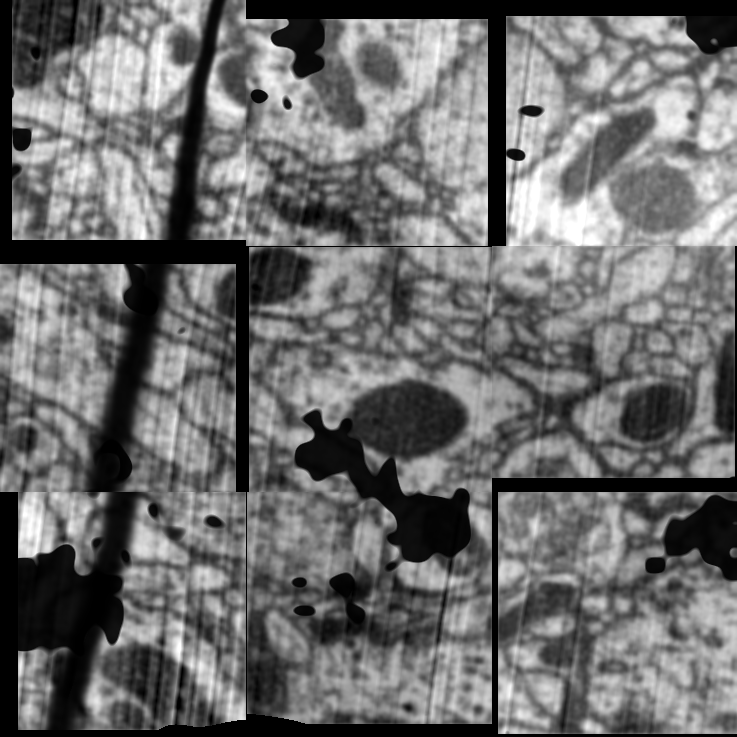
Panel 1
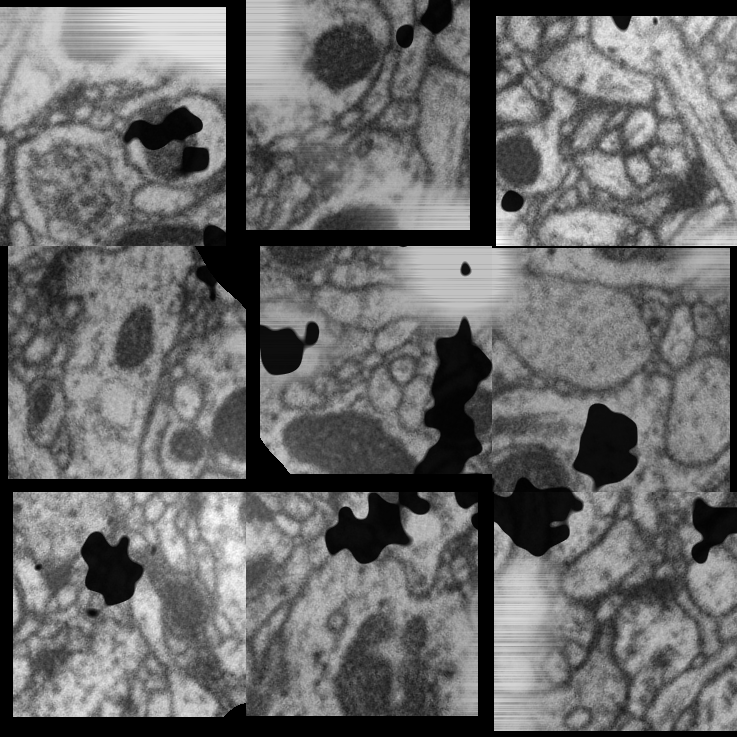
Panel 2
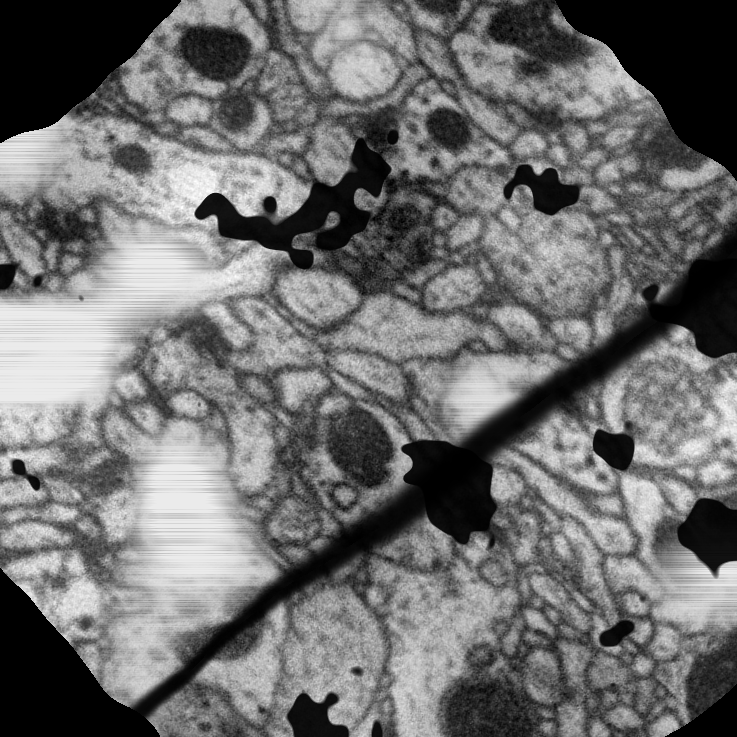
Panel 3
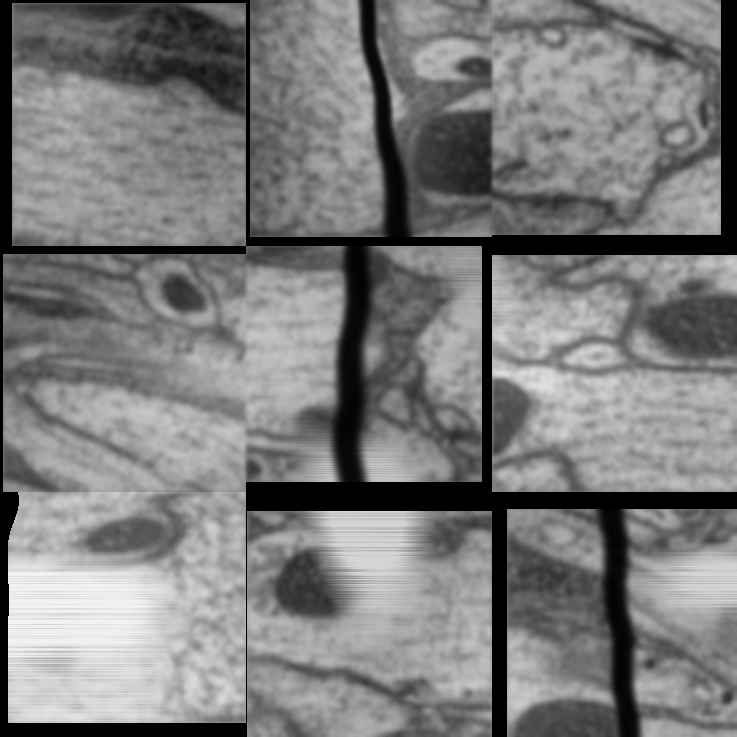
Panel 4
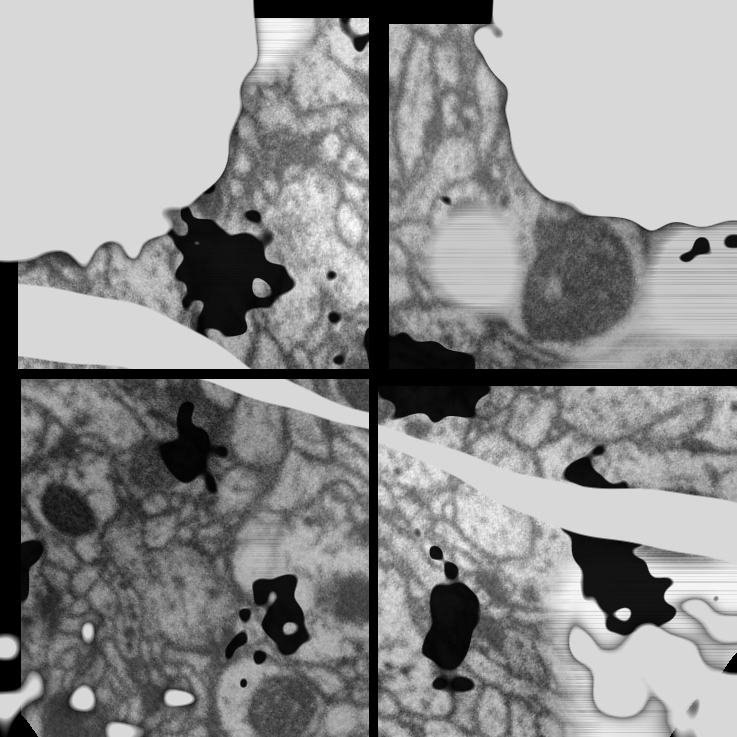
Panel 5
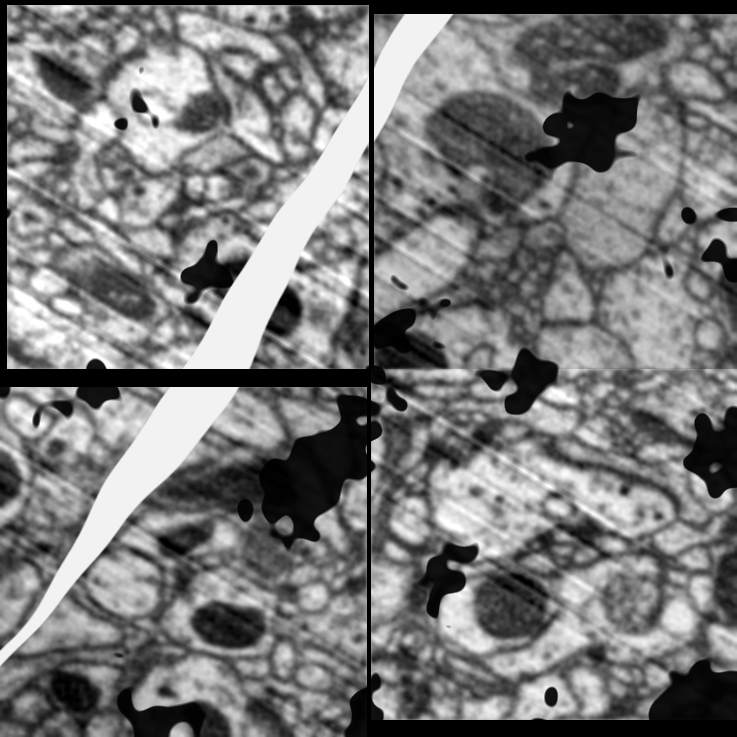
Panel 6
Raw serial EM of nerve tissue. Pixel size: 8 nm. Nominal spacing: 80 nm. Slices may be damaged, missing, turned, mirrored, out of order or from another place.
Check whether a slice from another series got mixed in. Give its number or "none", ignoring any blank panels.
4

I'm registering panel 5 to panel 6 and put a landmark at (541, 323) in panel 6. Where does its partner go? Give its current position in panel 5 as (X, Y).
(492, 434)

